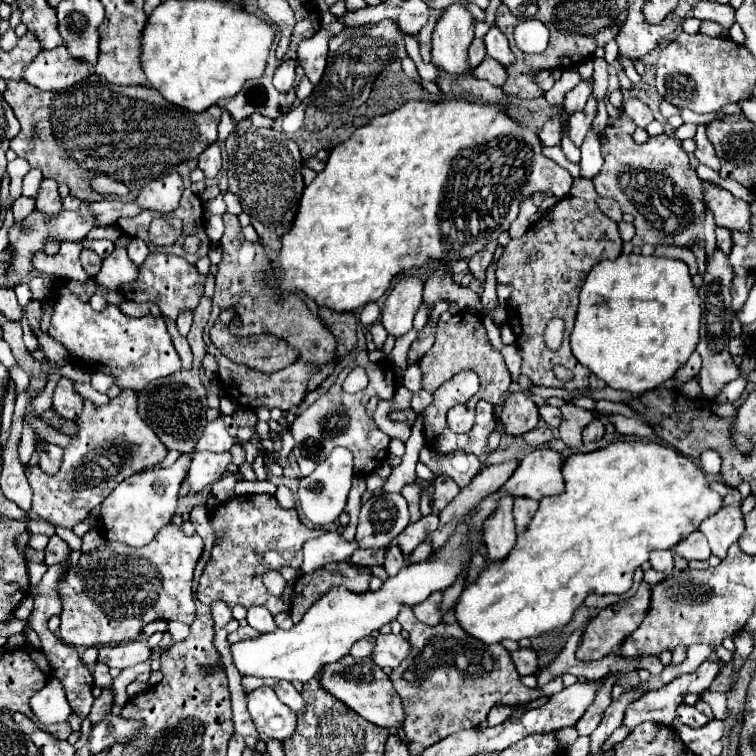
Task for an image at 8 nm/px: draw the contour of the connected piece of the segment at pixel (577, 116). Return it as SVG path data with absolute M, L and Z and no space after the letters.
M592 94L592 96L588 98L586 108L584 108L582 112L570 114L570 118L568 118L570 138L572 138L572 142L574 142L576 146L580 146L582 140L584 140L584 136L588 134L588 130L590 130L590 126L592 126L592 120L594 120L594 116L596 116L596 106L598 106L598 100L596 100L596 96Z

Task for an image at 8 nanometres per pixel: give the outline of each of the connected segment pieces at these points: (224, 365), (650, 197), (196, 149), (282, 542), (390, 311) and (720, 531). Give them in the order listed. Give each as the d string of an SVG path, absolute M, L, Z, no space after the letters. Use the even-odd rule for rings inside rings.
M224 214L224 224L226 232L220 240L220 248L224 252L222 262L218 264L216 272L216 292L214 292L214 302L212 302L212 322L218 318L218 314L226 308L234 308L236 318L242 318L244 324L244 336L252 334L274 334L282 340L286 340L294 350L298 350L298 360L292 366L286 366L284 370L278 372L258 372L250 370L246 366L240 366L226 356L222 356L214 344L210 342L210 336L206 332L204 342L206 342L206 352L214 354L220 370L228 370L228 374L222 374L218 378L220 388L234 400L238 406L246 408L280 408L280 410L290 410L292 406L298 406L304 396L308 394L308 382L310 378L320 372L326 364L330 364L336 358L336 338L334 334L308 310L306 302L300 300L296 294L286 294L278 296L274 290L270 290L266 284L262 284L262 276L266 270L270 270L270 260L260 242L248 242L242 236L242 226L238 224L238 216L234 214Z
M624 116L624 120L610 120L608 128L600 134L602 144L602 156L604 166L594 178L596 192L602 198L614 198L620 204L620 210L624 214L634 216L636 234L632 238L634 246L642 244L672 244L690 248L694 254L706 254L704 252L704 196L702 196L702 180L696 176L694 168L690 168L690 158L682 150L682 146L666 134L652 136L646 144L636 144L632 140L632 134L636 130L636 124L632 118Z
M88 76L76 86L60 92L44 92L26 82L8 82L4 98L22 126L20 134L10 142L10 148L20 158L28 160L32 168L40 168L36 160L44 160L44 168L40 170L48 172L48 178L68 184L70 194L80 200L100 200L100 196L88 188L90 178L96 174L110 176L126 186L136 184L140 190L154 178L180 172L184 176L184 196L178 214L184 222L184 235L173 245L158 249L166 254L184 257L194 265L207 255L209 246L201 246L195 255L187 254L183 239L188 234L202 240L208 238L204 232L202 202L190 190L190 172L198 166L198 156L218 138L218 106L192 114L168 104L158 92L152 92L152 88L116 86L106 82L102 76ZM32 126L38 130L38 138L30 136Z
M270 494L234 496L226 502L220 502L220 506L210 510L210 524L216 532L216 544L200 576L196 598L202 604L222 600L230 608L234 604L242 604L244 608L266 606L274 616L288 610L288 606L282 604L282 598L276 598L266 590L262 576L268 570L282 570L286 566L300 568L302 544L326 532L320 528L306 528L294 508L280 508L276 498Z
M404 276L390 290L382 308L382 324L388 334L402 336L412 328L414 314L422 304L422 288L424 282L418 276Z
M712 482L710 488L720 492L720 496L724 500L724 504L722 504L724 508L720 508L716 514L708 516L700 524L698 530L708 538L712 554L718 558L726 558L730 544L738 542L738 538L744 532L744 520L740 514L742 498L736 488L728 488L722 482Z

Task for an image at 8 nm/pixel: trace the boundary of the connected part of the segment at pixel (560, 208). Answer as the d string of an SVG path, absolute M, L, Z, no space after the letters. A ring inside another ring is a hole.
M570 196L570 198L562 198L554 208L546 210L546 212L538 218L538 222L534 222L520 238L514 238L514 240L504 248L504 254L502 254L502 258L498 260L498 272L496 272L496 276L498 276L498 282L500 282L500 284L512 284L512 286L514 286L512 296L510 296L510 302L508 302L508 308L506 308L506 312L508 312L508 324L512 326L512 332L516 334L516 344L518 344L518 348L520 348L520 352L522 352L522 374L526 374L536 386L554 386L554 388L566 388L566 390L588 388L588 376L590 376L590 374L588 374L588 370L574 358L574 354L572 354L572 350L570 350L570 340L568 340L568 338L570 338L570 332L572 332L572 328L574 328L574 316L576 316L576 308L578 308L578 294L580 294L582 282L584 282L584 278L588 276L588 272L590 272L598 262L602 262L602 260L614 260L614 258L618 258L618 256L620 256L620 250L622 250L622 240L620 240L616 222L612 222L608 216L604 216L604 214L600 212L600 208L596 206L596 202L586 202L586 200L572 198L572 196ZM552 318L562 318L564 324L566 324L562 346L560 346L556 352L550 350L550 348L546 346L546 342L544 342L544 330L546 330L546 326L548 326L548 322L550 322ZM554 366L566 366L574 376L572 376L570 380L560 380L560 378L554 376Z

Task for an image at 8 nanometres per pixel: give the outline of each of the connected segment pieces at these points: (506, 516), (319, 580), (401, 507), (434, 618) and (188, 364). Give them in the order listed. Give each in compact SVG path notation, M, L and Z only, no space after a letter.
M510 494L498 500L496 512L484 522L484 542L488 546L490 560L502 560L516 542L516 526L512 516L514 498Z
M348 562L326 564L312 574L302 574L294 584L294 600L292 608L310 608L312 602L320 600L324 592L336 586L344 586L350 592L366 592L368 590L370 570L360 568Z
M374 494L360 508L356 542L360 548L388 548L408 522L410 514L402 494Z
M432 592L424 602L416 604L412 610L414 610L414 616L428 624L428 626L438 626L442 622L442 614L440 614L440 602L442 602L442 592Z
M164 318L164 320L166 320L166 326L168 326L168 332L170 332L170 336L172 336L174 348L176 348L176 352L178 352L180 358L182 358L182 368L184 368L184 370L192 368L192 352L190 352L188 340L180 336L180 332L178 332L174 320L168 320L168 318Z

